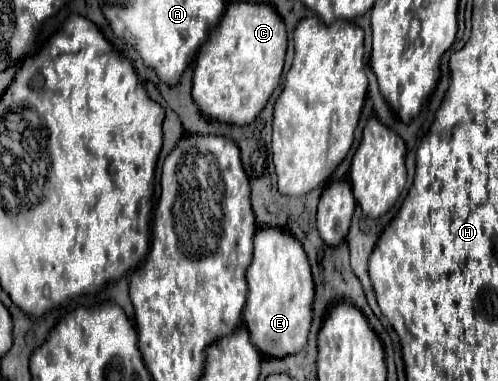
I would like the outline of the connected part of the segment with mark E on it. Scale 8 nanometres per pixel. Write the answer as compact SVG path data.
M262 226L254 236L254 256L246 272L248 298L244 306L244 324L250 332L252 344L274 358L296 354L306 346L312 322L314 282L308 256L302 242L282 228Z

